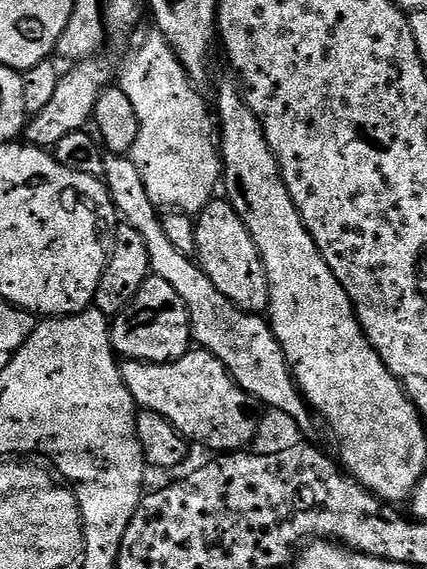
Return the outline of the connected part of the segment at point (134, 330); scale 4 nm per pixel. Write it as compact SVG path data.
M148 276L145 284L141 284L141 292L129 303L124 310L114 315L111 322L111 346L120 359L132 362L176 362L181 356L185 356L192 349L191 317L185 308L185 300L173 292L173 284L165 284L165 280L154 276Z

